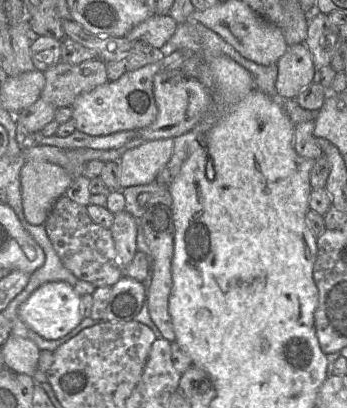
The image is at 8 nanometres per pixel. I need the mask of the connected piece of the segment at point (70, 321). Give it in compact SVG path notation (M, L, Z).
M65 282L43 284L19 307L18 315L26 326L47 340L64 337L84 318L80 310L80 296L75 292L74 286Z

